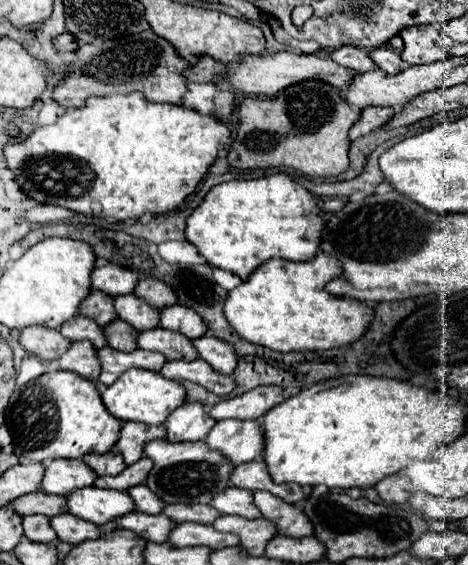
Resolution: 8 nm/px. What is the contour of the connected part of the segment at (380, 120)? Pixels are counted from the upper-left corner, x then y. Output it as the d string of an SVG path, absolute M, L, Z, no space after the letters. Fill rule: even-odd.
M375 106L363 108L359 120L349 130L349 138L357 140L357 138L381 128L389 120L389 116L393 116L393 108L375 108Z

